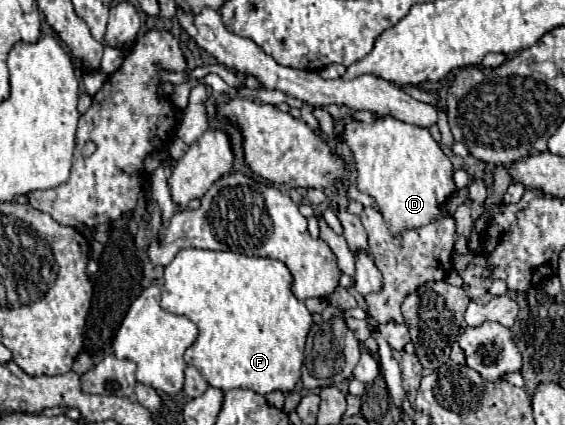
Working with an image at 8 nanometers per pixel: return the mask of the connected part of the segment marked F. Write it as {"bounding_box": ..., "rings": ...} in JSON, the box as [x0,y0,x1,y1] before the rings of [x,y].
{"bounding_box":[161,248,313,396],"rings":[[[199,248],[181,250],[173,262],[165,266],[161,308],[171,314],[189,318],[199,328],[197,340],[185,352],[185,362],[195,366],[213,388],[247,388],[263,396],[275,390],[291,392],[301,378],[305,340],[313,324],[311,312],[293,296],[291,282],[291,272],[279,260]]]}

